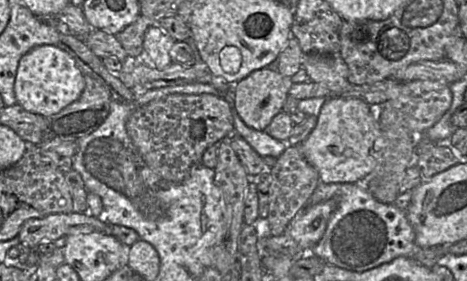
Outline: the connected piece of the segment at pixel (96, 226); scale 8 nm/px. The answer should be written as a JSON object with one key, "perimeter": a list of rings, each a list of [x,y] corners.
{"perimeter":[[[57,213],[44,218],[27,220],[18,234],[20,244],[30,248],[44,241],[52,241],[71,234],[93,231],[111,235],[111,224],[84,213]]]}

